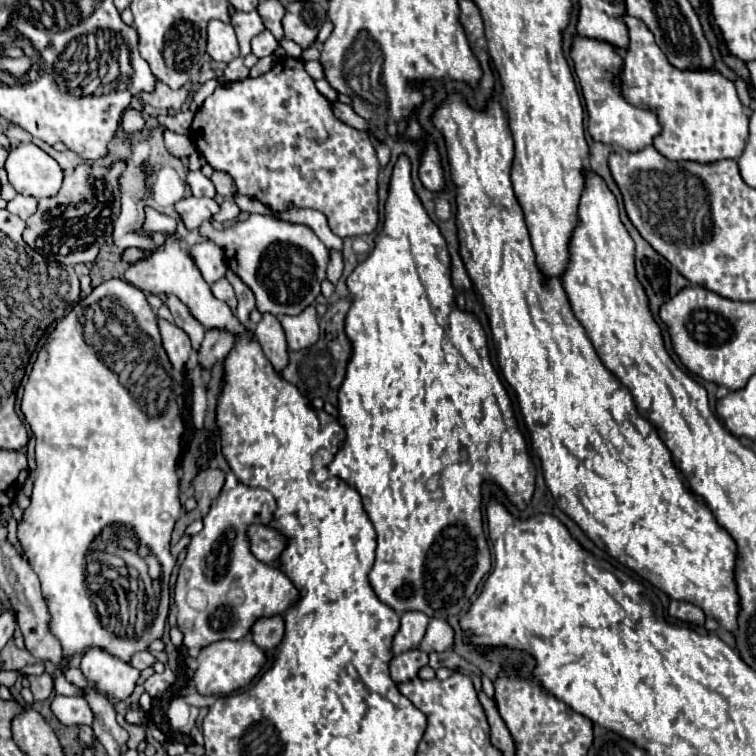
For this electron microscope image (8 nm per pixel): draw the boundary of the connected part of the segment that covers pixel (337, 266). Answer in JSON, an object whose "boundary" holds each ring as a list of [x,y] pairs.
{"boundary":[[[331,249],[331,261],[329,261],[329,267],[327,267],[327,279],[331,283],[337,283],[341,273],[343,273],[343,253]]]}

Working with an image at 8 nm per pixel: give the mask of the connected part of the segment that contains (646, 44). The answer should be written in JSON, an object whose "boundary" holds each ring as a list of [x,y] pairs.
{"boundary":[[[625,15],[623,21],[629,27],[631,43],[629,43],[629,49],[617,49],[617,53],[625,61],[619,79],[621,79],[623,95],[627,97],[629,103],[653,109],[659,115],[663,131],[655,139],[653,147],[671,161],[713,163],[713,161],[721,161],[721,159],[739,159],[745,149],[745,141],[747,141],[749,117],[737,97],[735,85],[729,79],[725,79],[719,71],[679,71],[679,69],[675,69],[667,61],[665,53],[657,47],[651,31],[639,19]]]}

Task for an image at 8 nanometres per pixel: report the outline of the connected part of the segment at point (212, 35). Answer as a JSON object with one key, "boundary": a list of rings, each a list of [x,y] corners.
{"boundary":[[[211,21],[207,29],[207,53],[215,61],[229,63],[239,57],[239,43],[233,25],[223,21]]]}

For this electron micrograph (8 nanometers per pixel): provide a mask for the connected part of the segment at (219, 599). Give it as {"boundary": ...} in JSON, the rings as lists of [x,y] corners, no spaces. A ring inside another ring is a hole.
{"boundary":[[[243,483],[223,491],[213,501],[209,513],[203,517],[203,529],[187,547],[187,557],[179,569],[173,595],[177,623],[185,635],[183,645],[187,649],[201,649],[221,639],[243,639],[253,623],[273,615],[285,615],[301,597],[293,581],[281,569],[255,559],[249,551],[249,539],[245,539],[245,527],[249,527],[249,523],[269,525],[275,509],[277,505],[269,491]],[[197,595],[203,595],[203,603],[191,607],[187,601],[197,601]]]}

